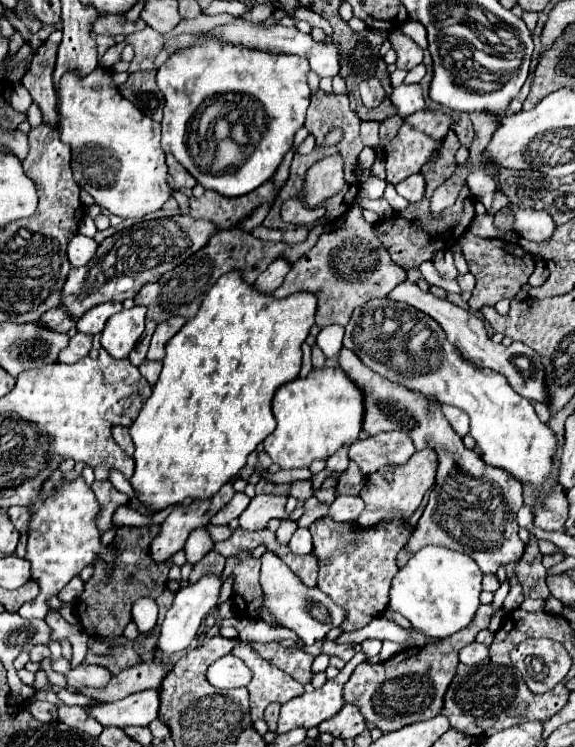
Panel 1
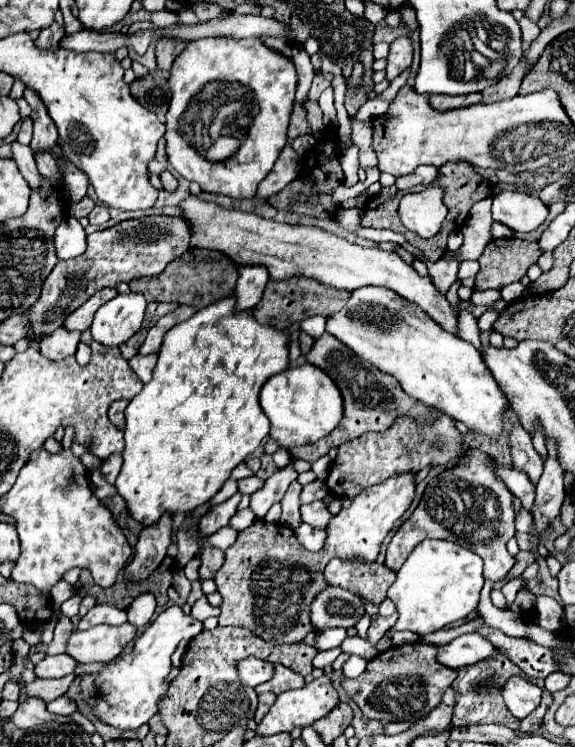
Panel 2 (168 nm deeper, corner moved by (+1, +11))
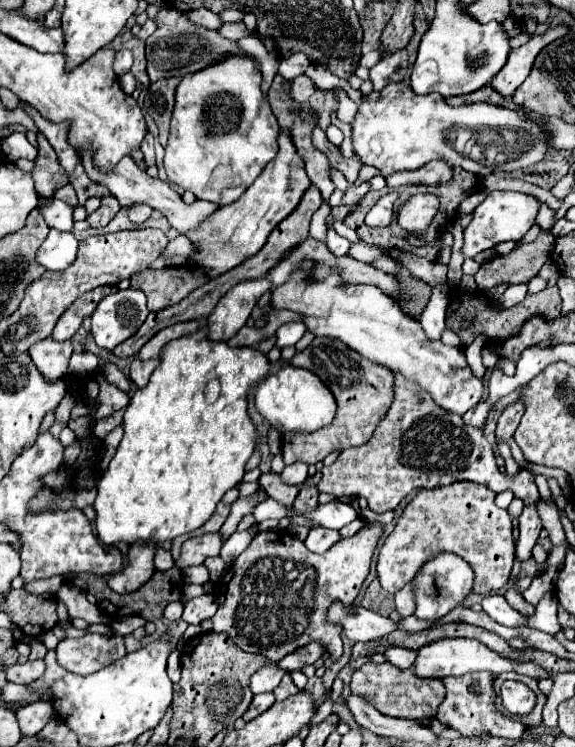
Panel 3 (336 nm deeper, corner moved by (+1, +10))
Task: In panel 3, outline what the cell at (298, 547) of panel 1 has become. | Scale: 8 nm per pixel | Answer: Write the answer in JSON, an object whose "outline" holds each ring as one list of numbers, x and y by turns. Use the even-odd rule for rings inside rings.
{"outline":[[313,527,305,539,305,547,313,553,325,553,333,543,339,541,339,533,325,527]]}

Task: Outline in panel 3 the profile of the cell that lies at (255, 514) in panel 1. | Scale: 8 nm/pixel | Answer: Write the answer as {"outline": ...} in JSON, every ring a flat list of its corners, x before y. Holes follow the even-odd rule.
{"outline":[[305,463,287,465,281,473,281,481,287,485,301,485,305,479,307,479,307,465]]}

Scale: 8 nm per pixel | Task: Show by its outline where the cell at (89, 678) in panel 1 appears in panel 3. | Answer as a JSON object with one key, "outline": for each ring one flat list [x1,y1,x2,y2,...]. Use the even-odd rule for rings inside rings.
{"outline":[[27,661,25,665,13,665,9,669,5,669,7,673,7,681,13,681,13,683,33,683,35,679,43,677,45,673,45,661]]}

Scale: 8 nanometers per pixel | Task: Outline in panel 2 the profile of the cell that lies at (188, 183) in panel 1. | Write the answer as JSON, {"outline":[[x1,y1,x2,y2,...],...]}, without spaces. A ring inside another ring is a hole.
{"outline":[[161,138,157,144,157,156,149,162,149,172,161,174,163,170,167,170,167,154,165,154,165,140]]}

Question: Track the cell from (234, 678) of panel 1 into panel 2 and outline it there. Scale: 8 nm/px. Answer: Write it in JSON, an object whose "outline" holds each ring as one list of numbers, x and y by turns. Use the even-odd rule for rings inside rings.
{"outline":[[259,658,241,660,241,664,237,664,237,670,239,670,241,682,245,686,251,686,251,688,271,680,271,676,273,676,273,664,269,664,265,660,259,660]]}

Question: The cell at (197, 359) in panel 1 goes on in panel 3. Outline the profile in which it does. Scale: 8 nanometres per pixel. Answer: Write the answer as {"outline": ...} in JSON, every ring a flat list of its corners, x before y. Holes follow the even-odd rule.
{"outline":[[201,325,191,335,185,335,185,337,179,337,179,339,169,341,163,347,161,357,159,357,159,365,153,371,149,383,143,389,137,389,135,391,135,395,131,397,129,407,125,409,122,423,124,429,123,439,119,443,119,449,117,449,115,457,109,463,107,473,97,483,97,499,95,499,93,507,95,507,95,513,97,513,97,519,95,519,97,535,99,535,99,539,103,543,125,541,125,543,131,545,135,541,155,541,157,545,161,545,167,539,175,539,177,535,195,531,199,525,203,525,211,517,211,513,217,507,217,503,221,501,221,497,243,479,243,475,245,475,245,463,253,455,253,449,255,449,255,443,257,443,257,425,255,425,255,421,251,419,251,415,247,411,247,405,249,405,247,403,247,397,249,397,251,389,269,375,269,371,271,371,271,361,257,347,229,347,227,341,211,341,209,339,209,331,205,329,205,325],[211,379,219,379,219,383,221,383,221,393,219,393,219,397,213,403,209,403,207,401,207,395,205,395,207,383]]}

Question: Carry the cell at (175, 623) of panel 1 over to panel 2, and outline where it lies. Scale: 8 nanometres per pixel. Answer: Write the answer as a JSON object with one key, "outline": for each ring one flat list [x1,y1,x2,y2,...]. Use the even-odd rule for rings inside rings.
{"outline":[[173,604,145,628,143,636,135,640,129,654,109,662,95,674,83,674,81,698,91,708,93,716,119,730,137,730,139,726,147,724,151,716,159,712,159,702,167,696,171,654,185,636,197,636,201,628,201,622,193,620,189,614,183,614,181,608]]}

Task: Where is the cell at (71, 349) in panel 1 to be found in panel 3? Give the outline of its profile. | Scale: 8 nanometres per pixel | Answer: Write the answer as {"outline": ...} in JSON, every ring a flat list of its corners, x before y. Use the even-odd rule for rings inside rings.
{"outline":[[51,337,37,341,29,349,29,355,33,357,33,363,37,365,37,369,41,369,41,373,51,381,67,375,67,365,69,365,71,353,73,353,71,341,61,343,61,341,55,341]]}

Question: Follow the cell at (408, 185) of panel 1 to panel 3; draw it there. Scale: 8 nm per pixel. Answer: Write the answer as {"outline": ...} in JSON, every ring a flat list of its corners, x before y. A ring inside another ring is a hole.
{"outline":[[431,161,429,165,425,165,417,171,393,173,391,177,387,177,387,187,433,185,433,183,445,183,449,179,451,179,451,167,445,165,445,161]]}

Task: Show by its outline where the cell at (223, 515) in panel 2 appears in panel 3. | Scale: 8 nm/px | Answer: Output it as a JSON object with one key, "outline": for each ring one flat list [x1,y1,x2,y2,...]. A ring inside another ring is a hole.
{"outline":[[219,531,199,535,199,537,191,537,183,543,181,559,175,561,175,565,179,569,185,569,189,565,201,565,207,557,219,555,221,547,223,547,223,535]]}

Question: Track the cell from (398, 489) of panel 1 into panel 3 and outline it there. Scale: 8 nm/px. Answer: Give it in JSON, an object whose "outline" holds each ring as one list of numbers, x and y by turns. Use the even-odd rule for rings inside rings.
{"outline":[[365,521,353,537,339,539,323,555,307,551,303,541,291,537,287,529,259,531,215,585,219,609,211,617,213,631,229,633,241,649,261,653,271,661,279,661,311,641,325,645,331,659,337,661,343,653,341,627,325,621,327,609,335,599,345,601,345,605,355,601,369,575,371,557,383,527,379,521]]}

